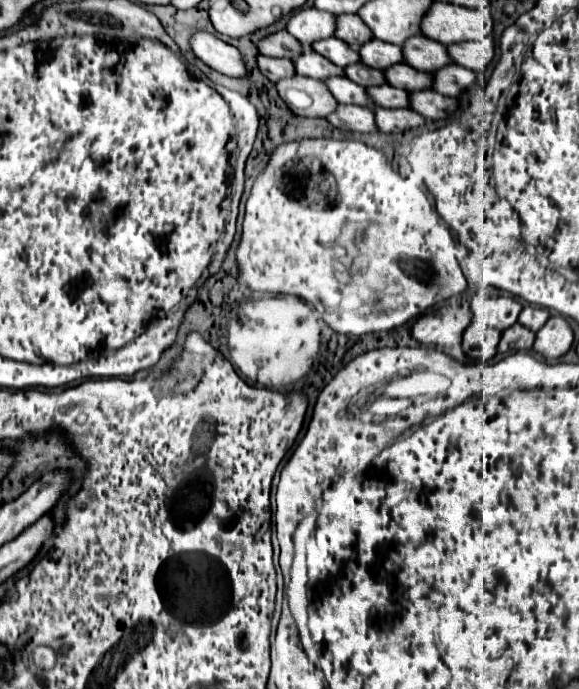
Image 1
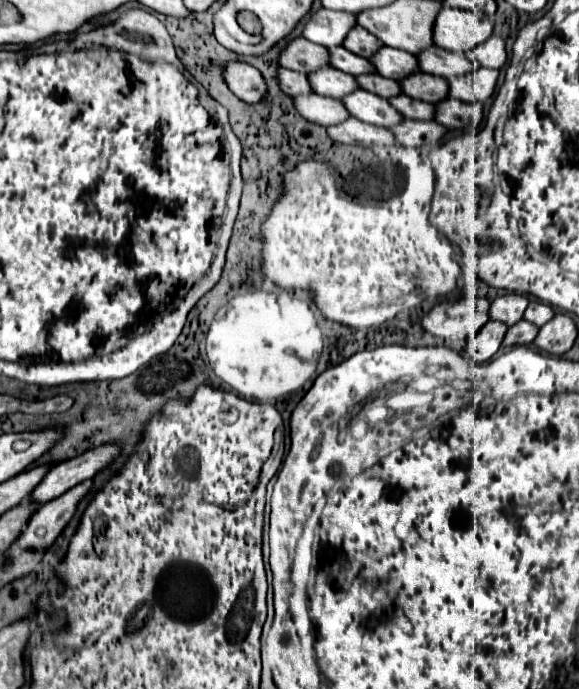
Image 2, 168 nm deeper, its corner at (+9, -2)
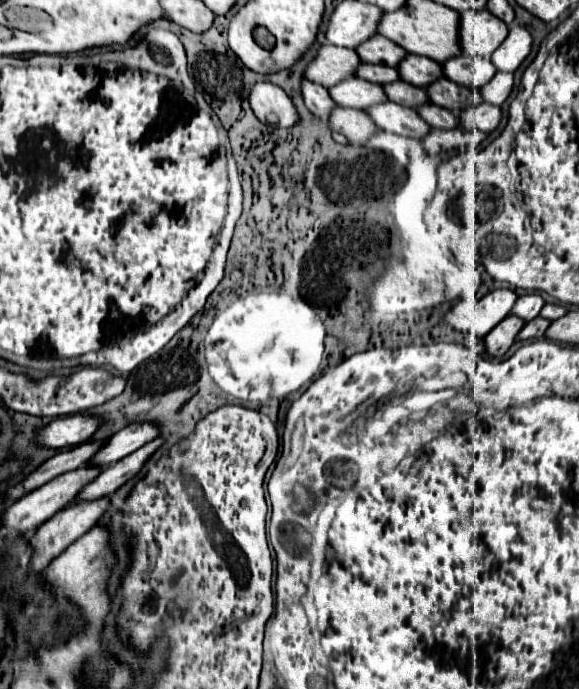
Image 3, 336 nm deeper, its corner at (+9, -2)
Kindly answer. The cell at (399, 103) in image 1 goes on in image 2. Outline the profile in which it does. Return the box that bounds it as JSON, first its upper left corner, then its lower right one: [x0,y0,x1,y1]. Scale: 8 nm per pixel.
[388,95,434,121]

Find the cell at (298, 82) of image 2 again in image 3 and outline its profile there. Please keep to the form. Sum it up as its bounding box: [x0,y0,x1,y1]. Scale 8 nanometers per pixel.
[302,79,336,123]

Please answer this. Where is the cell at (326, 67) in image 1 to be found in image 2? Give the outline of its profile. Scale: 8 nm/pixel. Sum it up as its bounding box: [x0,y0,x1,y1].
[308,67,358,99]

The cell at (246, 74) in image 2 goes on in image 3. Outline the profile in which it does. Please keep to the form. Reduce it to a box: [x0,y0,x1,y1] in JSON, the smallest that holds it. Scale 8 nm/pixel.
[250,83,298,127]

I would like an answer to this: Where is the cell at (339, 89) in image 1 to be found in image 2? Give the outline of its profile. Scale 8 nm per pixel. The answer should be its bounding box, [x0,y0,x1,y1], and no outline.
[342,89,402,127]

